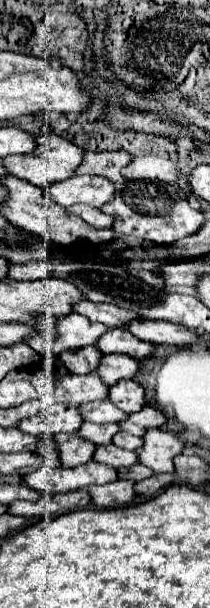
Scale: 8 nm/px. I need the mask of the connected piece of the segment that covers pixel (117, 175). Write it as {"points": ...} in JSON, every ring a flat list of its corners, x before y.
{"points":[[86,151,84,163,78,167,76,175,80,173,90,173,90,175,102,175,110,179,112,183,124,183,126,177,122,175,122,169,132,163,132,155,126,151,116,151,116,153,92,153]]}

